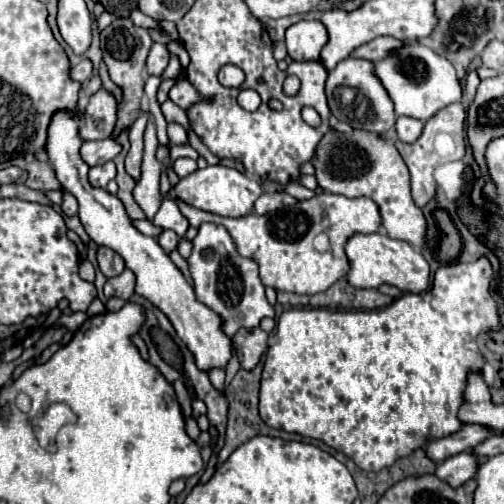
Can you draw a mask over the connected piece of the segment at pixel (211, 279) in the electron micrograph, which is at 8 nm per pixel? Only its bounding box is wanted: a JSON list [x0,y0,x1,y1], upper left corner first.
[187,224,275,336]

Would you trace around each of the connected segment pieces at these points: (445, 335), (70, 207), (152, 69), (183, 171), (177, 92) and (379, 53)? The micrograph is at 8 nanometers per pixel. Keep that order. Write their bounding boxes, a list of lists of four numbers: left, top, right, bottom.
[[259,256,501,470],[61,190,77,216],[147,44,169,76],[173,157,197,178],[169,80,199,110],[351,38,403,62]]

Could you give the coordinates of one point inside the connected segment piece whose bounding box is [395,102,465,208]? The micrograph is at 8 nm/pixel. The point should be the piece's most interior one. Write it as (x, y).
(441, 141)

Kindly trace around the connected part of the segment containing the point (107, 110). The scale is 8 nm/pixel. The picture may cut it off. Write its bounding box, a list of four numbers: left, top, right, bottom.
[79,88,117,140]

